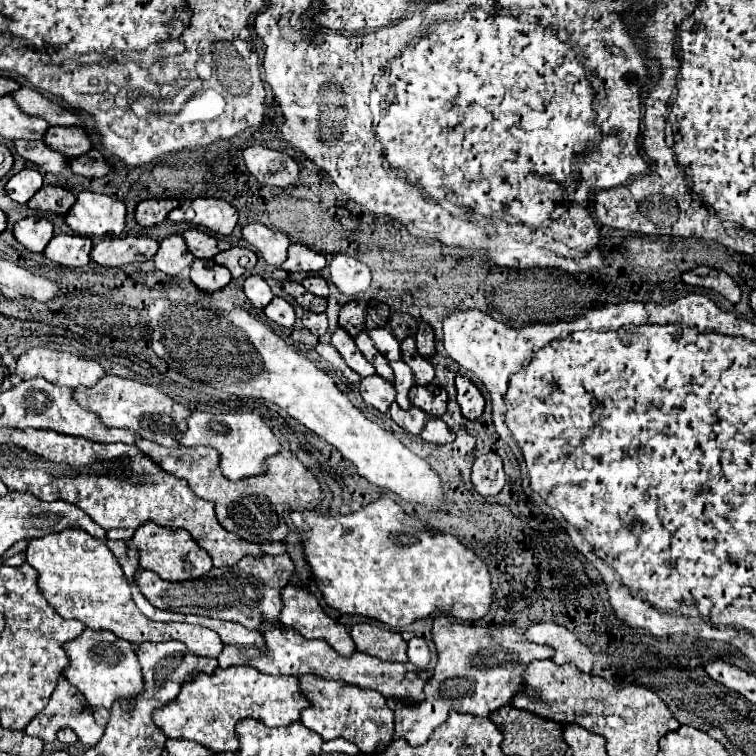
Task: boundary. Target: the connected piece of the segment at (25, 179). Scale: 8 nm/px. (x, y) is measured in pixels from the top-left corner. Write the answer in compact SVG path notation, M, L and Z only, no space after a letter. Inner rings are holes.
M24 168L8 180L6 194L18 204L26 204L42 188L42 184L44 184L44 178L38 170Z

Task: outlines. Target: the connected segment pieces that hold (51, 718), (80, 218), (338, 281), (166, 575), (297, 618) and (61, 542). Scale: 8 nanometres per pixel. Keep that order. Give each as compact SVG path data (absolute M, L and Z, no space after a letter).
M60 676L58 686L56 686L56 690L54 690L54 694L52 694L52 698L50 698L46 710L42 710L42 714L38 714L38 718L34 718L34 722L30 722L30 726L26 726L24 732L30 734L30 736L34 736L34 738L40 738L40 740L44 740L44 742L54 742L54 740L56 740L56 732L65 727L73 728L78 739L81 740L83 744L92 744L92 746L94 746L94 744L102 738L102 734L104 734L104 728L96 726L96 722L94 722L94 718L92 718L92 714L90 714L90 704L82 698L82 694L78 692L78 688L74 688L64 676Z
M80 192L76 204L66 214L66 224L80 236L104 238L118 236L124 230L126 206L106 194Z
M336 254L328 260L330 280L346 296L364 294L370 288L370 270L348 254Z
M146 522L144 526L140 526L140 530L134 532L132 544L140 554L140 566L156 572L162 580L170 580L170 582L196 580L206 576L212 570L210 556L196 546L196 542L190 538L186 530L166 530L158 524Z
M286 586L282 590L282 602L284 602L284 608L280 612L282 624L292 626L304 638L326 640L342 656L350 656L356 650L346 628L328 618L326 612L320 608L316 596L312 596L308 590L300 586Z
M62 530L52 536L30 540L28 564L38 572L38 588L48 600L48 604L66 620L80 620L92 630L108 630L118 638L124 638L132 644L140 642L164 642L180 640L194 654L200 656L218 656L222 650L222 640L218 634L204 626L192 624L166 624L146 618L134 604L130 594L130 584L118 566L118 560L108 550L108 546L90 536L84 530Z

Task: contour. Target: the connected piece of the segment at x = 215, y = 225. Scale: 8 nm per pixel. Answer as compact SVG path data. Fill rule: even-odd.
M198 198L180 204L176 210L168 214L168 218L172 222L190 222L196 226L204 226L214 234L228 236L238 222L238 212L234 206L230 206L224 200Z

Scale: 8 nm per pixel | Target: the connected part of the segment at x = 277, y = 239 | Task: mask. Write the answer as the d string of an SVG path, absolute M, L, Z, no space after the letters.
M248 224L242 228L242 238L272 266L282 266L288 254L290 240L286 234L272 232L264 224Z

